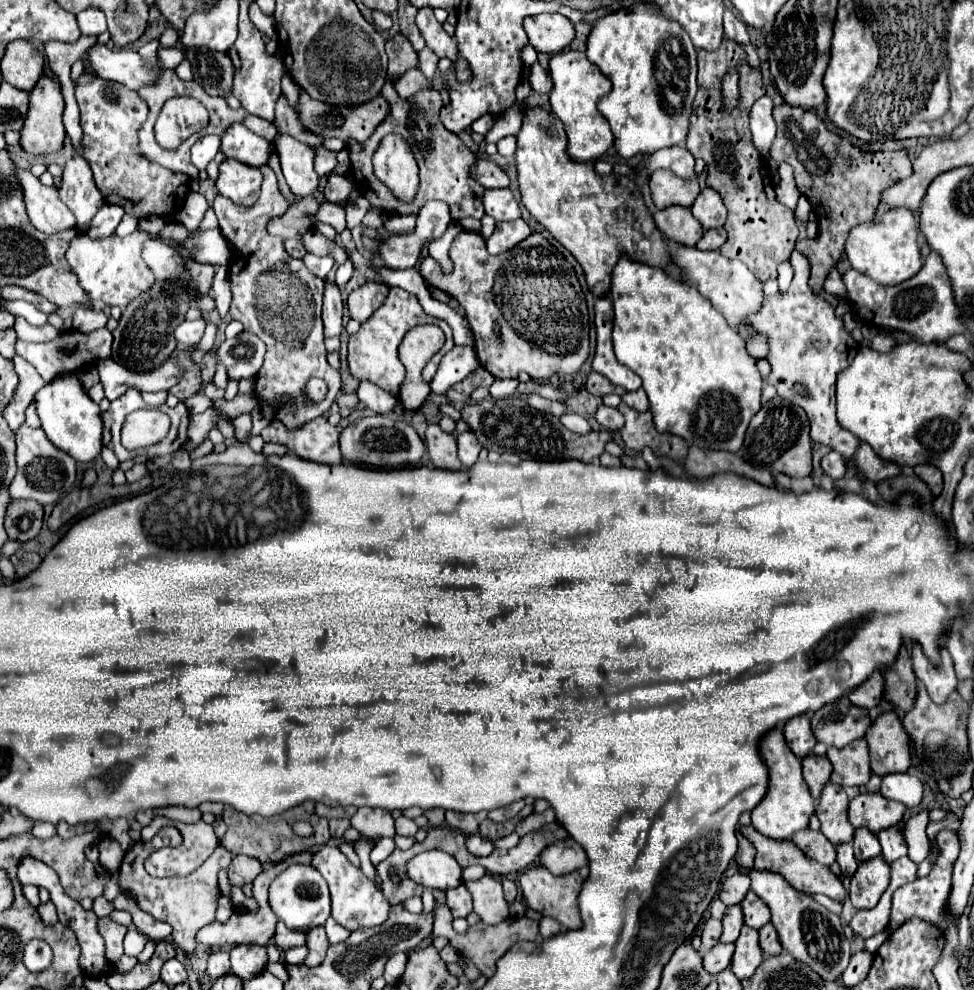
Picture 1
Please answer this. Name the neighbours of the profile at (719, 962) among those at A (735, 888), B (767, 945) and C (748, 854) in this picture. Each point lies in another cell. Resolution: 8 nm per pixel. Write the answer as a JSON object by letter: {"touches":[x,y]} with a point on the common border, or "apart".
{"A":"apart","B":"apart","C":"apart"}

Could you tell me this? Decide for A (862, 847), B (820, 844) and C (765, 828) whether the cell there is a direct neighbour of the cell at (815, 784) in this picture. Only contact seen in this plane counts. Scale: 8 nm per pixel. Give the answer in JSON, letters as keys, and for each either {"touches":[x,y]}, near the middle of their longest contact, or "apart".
{"A":"apart","B":"apart","C":{"touches":[806,782]}}

